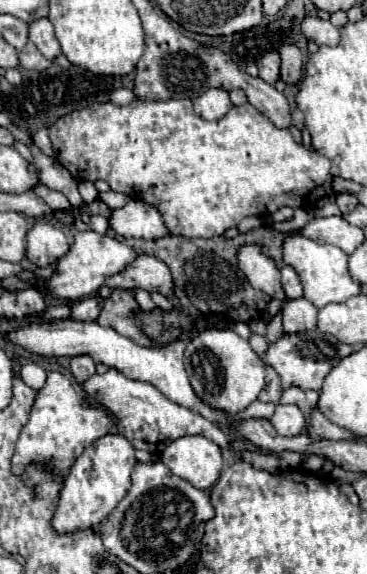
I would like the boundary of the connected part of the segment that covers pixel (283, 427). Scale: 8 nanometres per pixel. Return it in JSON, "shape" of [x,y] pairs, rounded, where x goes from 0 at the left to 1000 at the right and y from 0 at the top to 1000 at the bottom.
{"shape":[[[755,706],[738,737],[760,758],[804,761],[831,751],[831,726],[809,706]]]}

